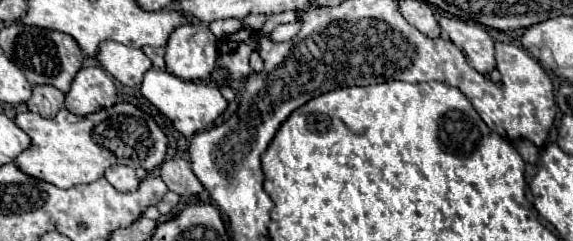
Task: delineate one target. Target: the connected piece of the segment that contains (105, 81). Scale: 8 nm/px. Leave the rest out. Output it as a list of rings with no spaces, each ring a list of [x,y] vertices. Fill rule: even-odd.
[[[87,66],[77,72],[77,76],[71,84],[71,90],[65,94],[65,108],[77,116],[85,116],[85,114],[97,112],[101,108],[109,108],[111,104],[115,104],[115,100],[117,100],[117,90],[115,90],[113,80],[107,76],[107,72],[103,72],[101,68],[95,68],[95,66]]]

